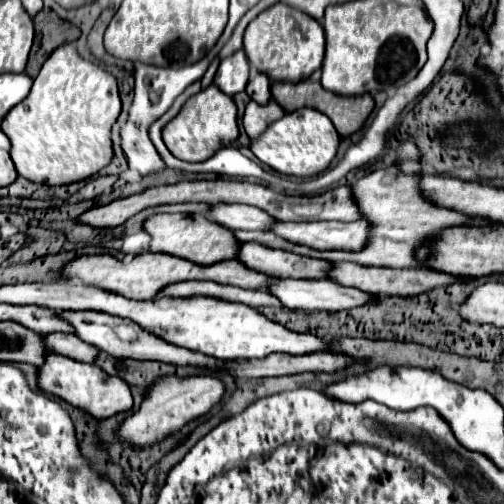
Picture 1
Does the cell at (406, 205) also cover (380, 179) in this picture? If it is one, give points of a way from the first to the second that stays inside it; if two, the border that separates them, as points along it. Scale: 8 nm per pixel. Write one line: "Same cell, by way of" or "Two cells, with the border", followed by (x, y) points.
Same cell, by way of (382, 190)

